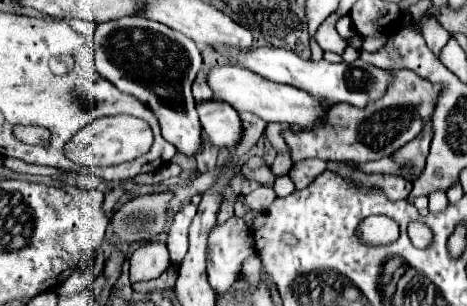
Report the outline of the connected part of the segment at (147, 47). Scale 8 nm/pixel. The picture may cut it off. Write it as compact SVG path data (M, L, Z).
M126 16L98 24L92 46L100 46L100 52L96 52L96 68L102 76L116 84L122 92L128 92L148 104L160 122L162 136L174 144L180 154L196 158L204 148L202 126L190 92L190 86L202 66L198 46L184 34L144 16Z

